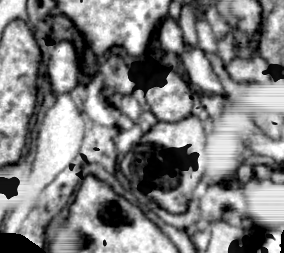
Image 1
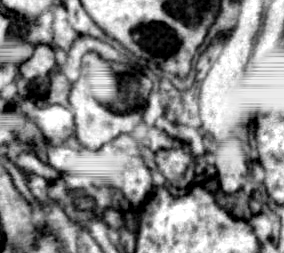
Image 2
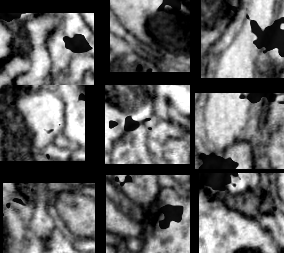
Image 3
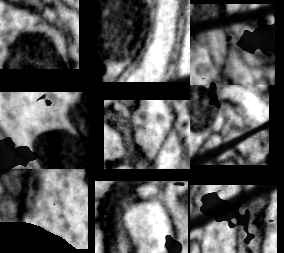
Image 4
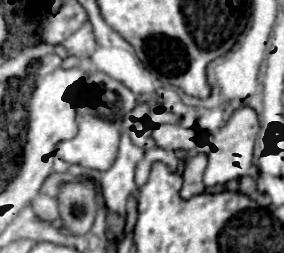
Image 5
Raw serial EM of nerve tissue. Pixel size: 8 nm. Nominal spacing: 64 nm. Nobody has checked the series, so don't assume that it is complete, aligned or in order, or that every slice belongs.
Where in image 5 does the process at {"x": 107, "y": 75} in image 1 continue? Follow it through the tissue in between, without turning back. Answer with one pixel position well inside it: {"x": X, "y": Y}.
{"x": 171, "y": 137}

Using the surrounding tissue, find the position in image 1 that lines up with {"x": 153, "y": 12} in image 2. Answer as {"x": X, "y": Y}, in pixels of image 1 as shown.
{"x": 111, "y": 237}

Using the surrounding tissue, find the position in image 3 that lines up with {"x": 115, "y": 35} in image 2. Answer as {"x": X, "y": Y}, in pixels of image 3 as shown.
{"x": 130, "y": 22}

